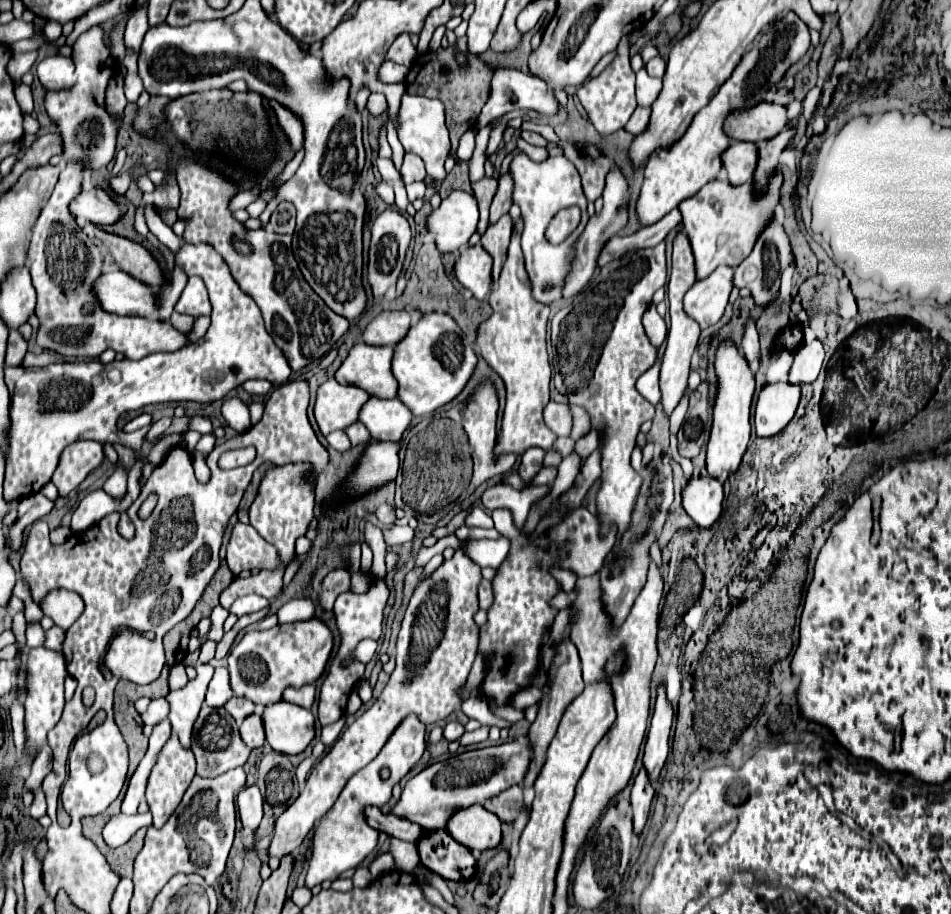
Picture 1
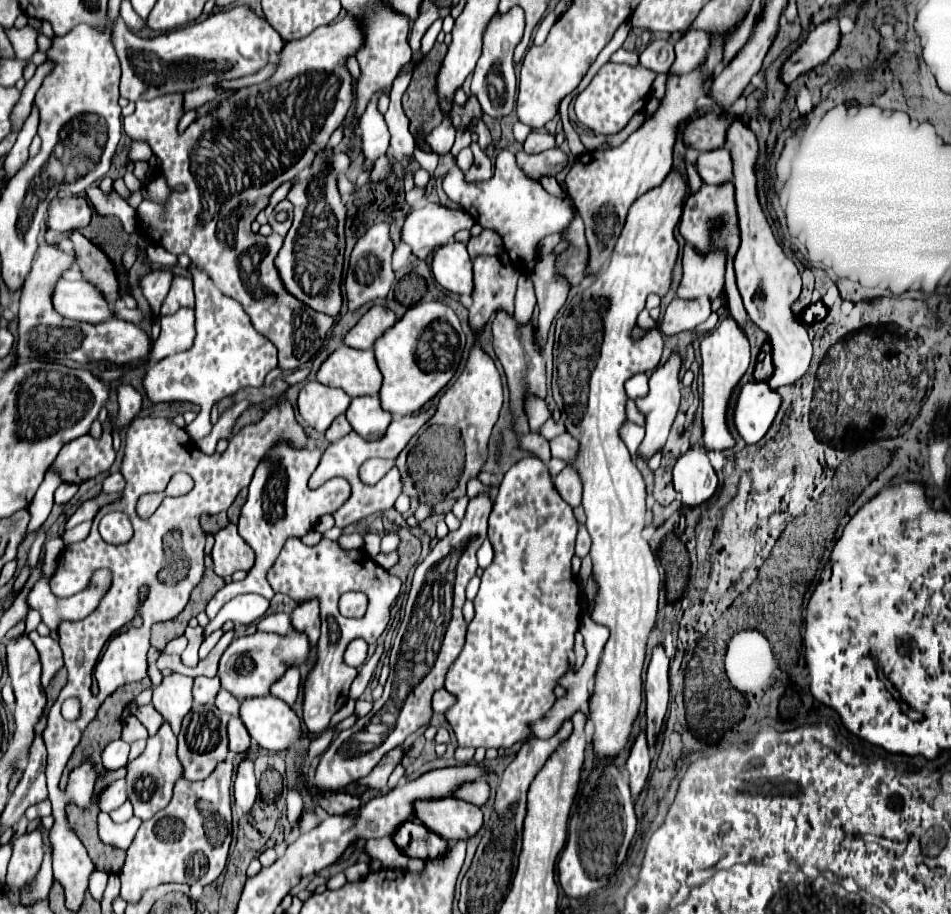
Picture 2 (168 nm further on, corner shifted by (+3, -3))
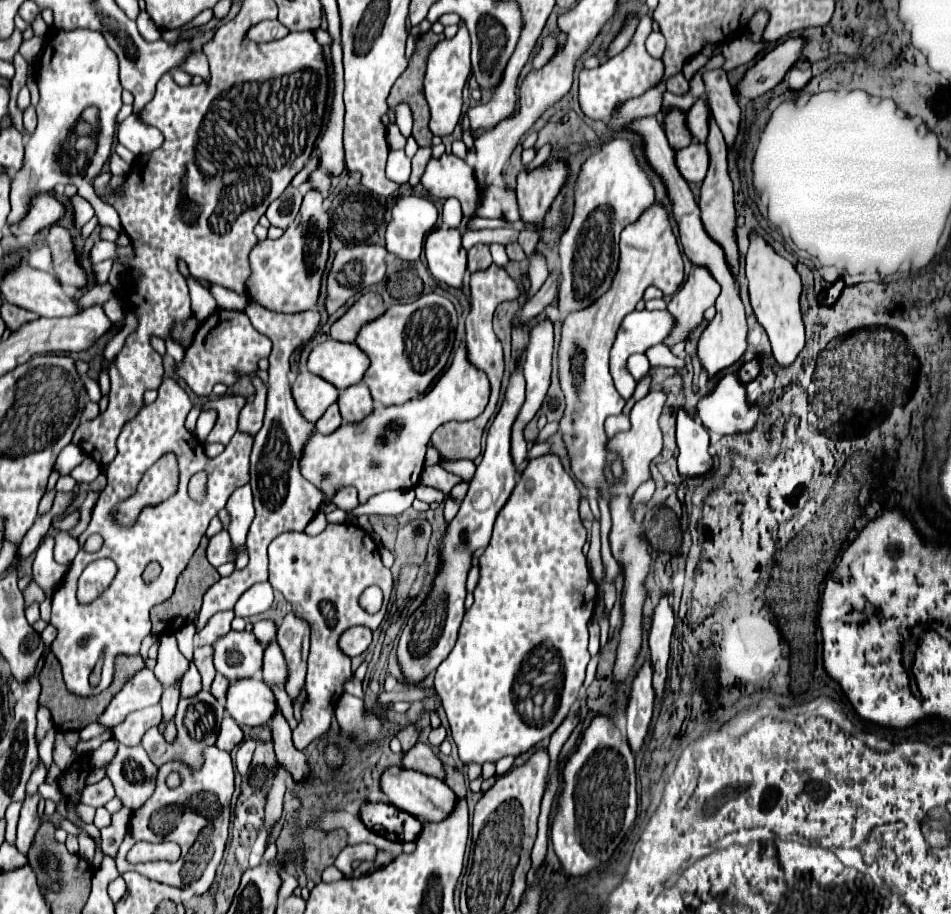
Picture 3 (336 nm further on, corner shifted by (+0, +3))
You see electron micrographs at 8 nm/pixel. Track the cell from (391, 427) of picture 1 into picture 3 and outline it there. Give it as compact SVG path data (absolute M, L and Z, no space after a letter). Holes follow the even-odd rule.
M360 383L352 385L352 389L340 391L340 413L346 423L360 423L374 411L374 401L370 395L370 389Z

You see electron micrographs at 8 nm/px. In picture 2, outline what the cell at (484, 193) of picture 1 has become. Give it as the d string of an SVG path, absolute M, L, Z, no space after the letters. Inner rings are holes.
M471 143L469 147L473 151L475 161L473 161L471 169L465 173L467 179L469 181L487 181L487 179L491 179L493 177L493 163L489 161L489 157L485 157L485 153L479 149L477 143Z

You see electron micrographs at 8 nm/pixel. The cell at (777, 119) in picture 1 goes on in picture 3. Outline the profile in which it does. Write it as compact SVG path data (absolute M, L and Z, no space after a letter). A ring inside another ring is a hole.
M672 109L666 115L664 123L666 123L666 137L668 137L668 141L672 141L674 149L684 149L694 141L692 133L686 125L686 113L682 113L678 109Z

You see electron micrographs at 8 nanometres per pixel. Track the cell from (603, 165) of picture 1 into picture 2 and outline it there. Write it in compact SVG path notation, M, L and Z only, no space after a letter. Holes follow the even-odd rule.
M713 35L713 39L715 43L709 49L709 57L705 65L681 77L669 75L667 93L657 113L649 117L637 131L633 131L619 147L613 147L607 151L587 151L575 157L565 183L567 183L567 193L571 195L585 223L585 237L589 245L589 265L585 267L585 279L591 281L609 263L613 247L621 235L627 211L633 205L633 201L645 195L647 191L651 191L653 187L661 185L665 177L669 175L673 165L673 145L675 145L677 125L681 121L687 121L695 113L697 99L701 95L707 95L709 91L709 85L705 85L705 79L713 75L715 65L719 65L723 57L725 37Z

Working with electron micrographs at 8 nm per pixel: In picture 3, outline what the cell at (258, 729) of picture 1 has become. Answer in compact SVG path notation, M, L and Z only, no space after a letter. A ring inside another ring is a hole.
M224 717L216 745L218 745L220 749L224 749L224 751L232 751L232 749L236 749L242 741L244 741L244 731L238 727L238 723L236 723L232 717Z

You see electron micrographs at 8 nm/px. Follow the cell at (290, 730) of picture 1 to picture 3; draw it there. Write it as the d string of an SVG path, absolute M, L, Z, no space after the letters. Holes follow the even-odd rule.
M248 679L230 685L226 711L238 725L266 727L278 711L278 703L264 681Z

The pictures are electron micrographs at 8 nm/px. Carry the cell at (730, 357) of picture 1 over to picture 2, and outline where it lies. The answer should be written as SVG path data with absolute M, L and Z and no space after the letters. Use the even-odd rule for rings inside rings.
M727 315L709 335L701 339L701 375L703 375L703 427L705 427L705 447L709 451L723 451L731 449L735 445L735 439L731 437L727 429L725 411L729 405L731 391L743 377L743 373L749 367L749 341L745 333L739 329L739 325Z

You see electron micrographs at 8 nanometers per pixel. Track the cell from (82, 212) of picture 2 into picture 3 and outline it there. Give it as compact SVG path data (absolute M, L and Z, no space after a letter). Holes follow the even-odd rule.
M42 193L40 197L36 197L36 201L32 201L32 209L28 211L28 217L24 217L20 225L12 227L12 233L14 235L34 235L38 231L50 229L64 215L66 215L64 203L56 199L52 193Z

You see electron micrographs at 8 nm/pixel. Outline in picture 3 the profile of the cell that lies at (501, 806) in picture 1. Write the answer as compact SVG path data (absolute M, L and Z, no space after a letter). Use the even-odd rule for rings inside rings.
M416 743L408 753L404 753L404 767L424 773L424 775L432 775L440 781L446 781L446 769L442 765L442 761L432 753L432 749L424 743Z

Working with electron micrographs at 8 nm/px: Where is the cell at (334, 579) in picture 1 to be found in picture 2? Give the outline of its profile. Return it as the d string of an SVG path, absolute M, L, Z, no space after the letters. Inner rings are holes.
M311 599L303 605L299 605L297 609L293 609L291 627L293 627L293 631L307 635L309 645L315 647L315 643L319 639L319 603L317 603L317 599Z

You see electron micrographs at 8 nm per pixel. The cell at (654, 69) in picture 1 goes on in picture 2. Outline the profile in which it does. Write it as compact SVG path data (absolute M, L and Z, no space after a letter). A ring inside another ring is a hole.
M655 39L651 41L639 55L639 61L643 67L655 71L655 73L665 73L669 71L671 63L675 59L673 53L673 43L667 39Z

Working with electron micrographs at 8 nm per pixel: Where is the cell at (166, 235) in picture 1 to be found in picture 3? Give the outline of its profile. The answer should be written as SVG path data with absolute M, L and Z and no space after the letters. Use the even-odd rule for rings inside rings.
M112 153L112 157L110 157L110 171L112 171L112 175L122 177L122 175L126 175L130 171L130 165L126 161L122 161L116 153Z

